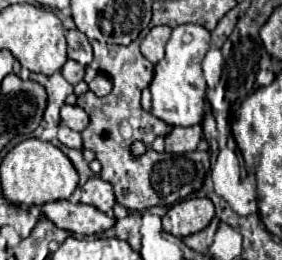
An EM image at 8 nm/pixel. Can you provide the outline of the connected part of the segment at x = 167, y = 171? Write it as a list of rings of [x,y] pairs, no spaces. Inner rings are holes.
[[[139,40],[129,46],[107,46],[101,42],[93,42],[93,52],[93,64],[97,64],[97,68],[105,72],[113,82],[113,90],[105,98],[97,98],[93,92],[87,92],[77,98],[77,104],[89,114],[91,120],[89,126],[81,132],[81,136],[83,146],[93,150],[103,166],[99,176],[113,184],[117,202],[127,210],[173,206],[175,202],[189,198],[203,186],[203,180],[209,172],[209,152],[195,150],[187,154],[157,154],[151,148],[151,142],[157,136],[169,134],[171,126],[145,112],[139,104],[141,90],[151,84],[151,78],[155,74],[155,66],[139,52]],[[133,142],[143,142],[147,148],[145,154],[133,156]]]

